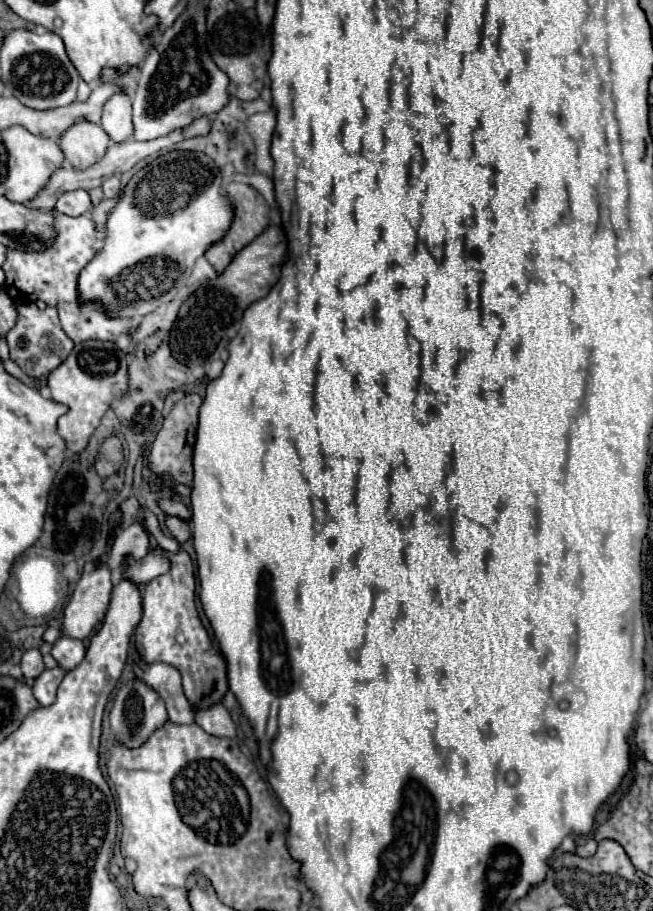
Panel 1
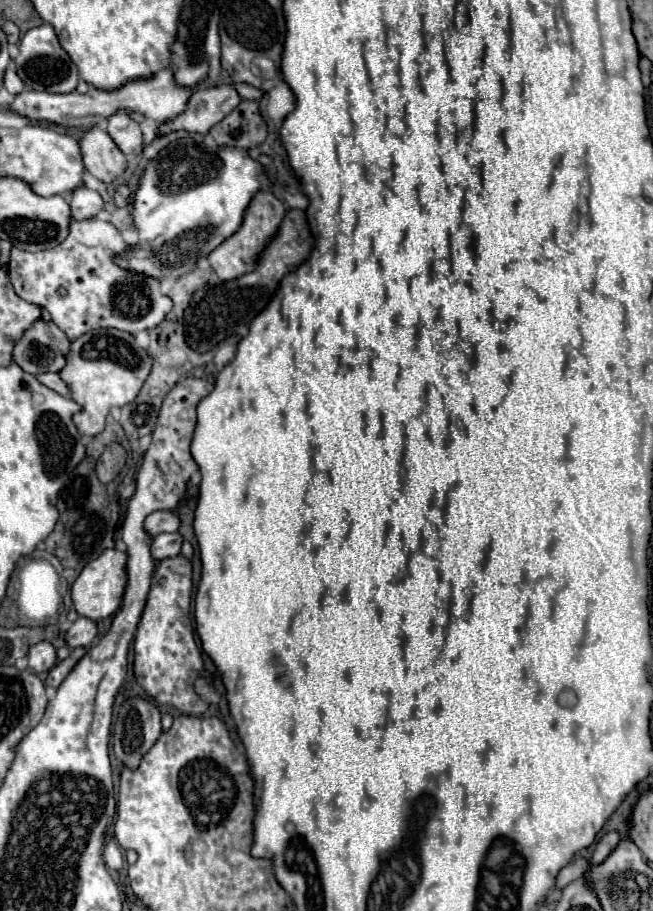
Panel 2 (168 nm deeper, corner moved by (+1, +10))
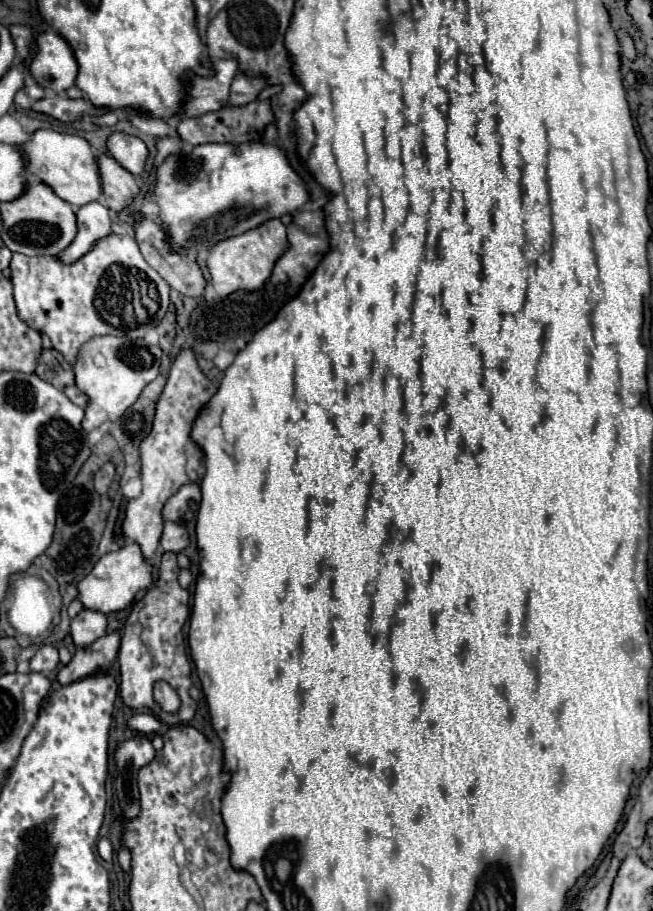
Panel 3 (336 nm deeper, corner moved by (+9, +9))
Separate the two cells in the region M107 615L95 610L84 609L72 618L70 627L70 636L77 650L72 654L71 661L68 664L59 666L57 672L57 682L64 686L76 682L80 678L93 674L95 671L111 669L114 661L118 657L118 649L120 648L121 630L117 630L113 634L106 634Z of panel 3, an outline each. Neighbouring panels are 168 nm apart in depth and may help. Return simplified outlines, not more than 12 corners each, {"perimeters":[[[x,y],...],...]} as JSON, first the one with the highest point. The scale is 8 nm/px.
{"perimeters":[[[84,609],[70,636],[84,648],[106,635],[107,615]],[[121,630],[77,648],[59,666],[64,686],[95,671],[111,669],[118,657]]]}

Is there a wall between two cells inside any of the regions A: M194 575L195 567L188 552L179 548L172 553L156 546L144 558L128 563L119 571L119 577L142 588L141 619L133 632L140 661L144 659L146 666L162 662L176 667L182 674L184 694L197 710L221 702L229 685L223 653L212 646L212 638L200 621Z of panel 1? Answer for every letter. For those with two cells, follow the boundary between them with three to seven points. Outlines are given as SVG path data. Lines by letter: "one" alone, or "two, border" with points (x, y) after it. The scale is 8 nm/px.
A: two, border (163, 550), (162, 553), (170, 563), (168, 569), (141, 587)

